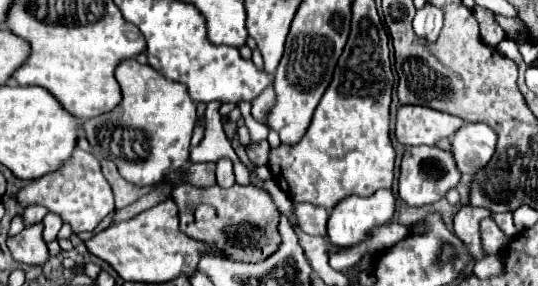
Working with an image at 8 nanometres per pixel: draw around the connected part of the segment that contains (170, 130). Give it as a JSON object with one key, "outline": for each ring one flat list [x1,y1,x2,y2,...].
{"outline":[[136,59,122,61,122,65,118,65,116,81,122,87,124,99,120,101,118,109,112,109,110,113,104,113,104,115,98,115,98,117,86,121,82,125,86,131,86,137,94,149,94,155,114,161,118,165,120,175,126,181,130,181,134,185,160,183,164,177,168,177,168,173,178,171,188,161,190,137,192,137,194,123,196,123,196,105,192,103,192,99,186,93,186,87,182,83,168,81,156,69,152,69,150,65,140,65]]}

